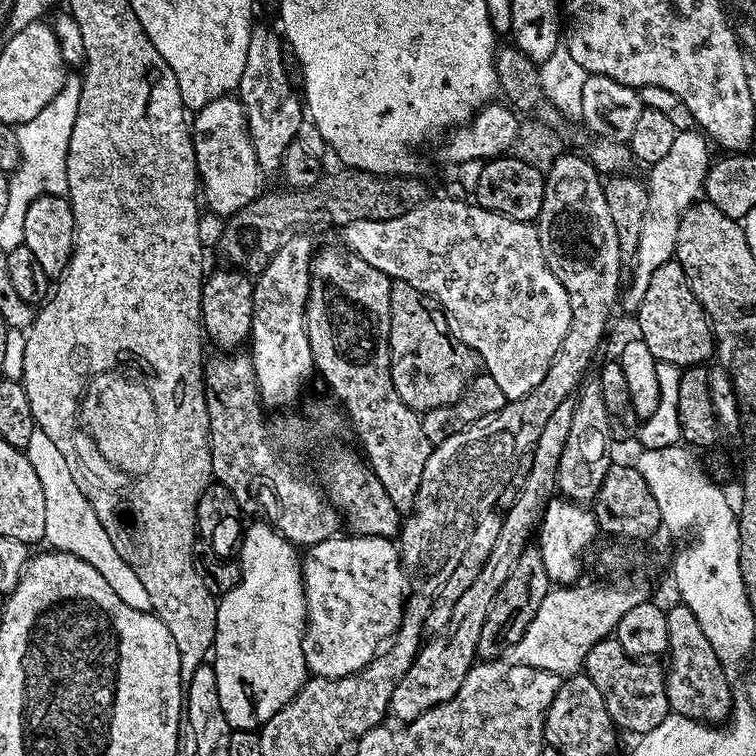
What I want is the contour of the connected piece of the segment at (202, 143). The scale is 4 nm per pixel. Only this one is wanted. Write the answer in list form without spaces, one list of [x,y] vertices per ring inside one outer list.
[[[235,95],[219,96],[195,113],[190,131],[196,171],[200,177],[203,199],[205,196],[208,204],[207,209],[220,217],[230,217],[255,200],[261,191],[262,173],[248,133],[244,107]]]

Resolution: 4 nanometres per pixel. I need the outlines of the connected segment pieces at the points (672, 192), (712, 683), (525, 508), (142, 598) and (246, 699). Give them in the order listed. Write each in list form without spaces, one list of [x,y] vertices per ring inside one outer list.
[[[691,128],[677,132],[668,153],[647,169],[648,205],[646,214],[642,217],[642,234],[638,234],[636,258],[630,264],[632,281],[629,284],[627,281],[622,292],[622,308],[624,304],[629,314],[635,313],[642,298],[646,298],[646,290],[650,286],[654,270],[658,270],[658,266],[675,257],[678,222],[682,220],[684,211],[691,204],[697,203],[704,190],[704,179],[710,163],[708,148],[710,149],[710,141],[699,129]]]
[[[676,602],[673,608],[667,609],[666,626],[670,629],[670,642],[666,653],[667,659],[676,660],[666,672],[666,694],[668,707],[675,715],[685,716],[705,724],[720,726],[732,715],[734,691],[728,685],[729,673],[720,662],[716,648],[706,638],[706,628],[694,618],[683,602]]]
[[[569,398],[550,414],[546,426],[542,426],[542,434],[538,434],[538,442],[532,449],[534,466],[526,477],[526,484],[513,505],[503,513],[502,531],[494,542],[494,550],[490,550],[490,558],[486,558],[486,566],[482,566],[482,574],[474,578],[474,582],[454,602],[454,614],[450,614],[450,622],[440,632],[435,633],[432,640],[425,639],[421,643],[412,665],[402,674],[402,682],[394,686],[394,694],[390,698],[388,711],[391,719],[396,722],[407,722],[426,714],[434,706],[442,702],[450,702],[458,690],[462,690],[462,682],[466,682],[466,674],[477,663],[478,638],[481,637],[482,626],[485,625],[487,611],[494,602],[498,590],[510,576],[510,572],[518,563],[524,548],[533,543],[540,527],[540,520],[548,501],[557,495],[556,475],[559,459],[565,449],[566,438],[569,437],[570,420],[573,417],[575,399]]]
[[[36,428],[34,434],[30,434],[30,442],[26,449],[26,455],[30,466],[34,466],[34,474],[38,474],[38,482],[42,482],[42,495],[46,497],[46,534],[44,540],[49,549],[57,552],[69,552],[82,562],[90,562],[102,578],[106,578],[107,584],[126,602],[126,606],[134,606],[134,610],[143,612],[152,611],[150,594],[146,594],[146,586],[138,582],[138,574],[130,570],[126,558],[114,550],[114,542],[110,542],[110,534],[106,534],[106,526],[98,522],[98,514],[94,514],[94,506],[78,490],[74,482],[74,474],[70,474],[70,466],[66,466],[66,458],[58,451],[58,446],[46,438],[41,428]]]
[[[254,522],[244,532],[244,541],[240,544],[240,560],[238,559],[238,579],[236,585],[225,594],[219,597],[216,606],[216,643],[214,645],[214,660],[216,677],[218,678],[218,702],[222,702],[222,710],[226,714],[226,722],[234,730],[259,730],[263,728],[265,720],[277,712],[281,704],[289,704],[298,693],[306,679],[306,658],[304,657],[304,629],[308,626],[308,611],[306,610],[306,598],[304,597],[304,575],[298,566],[301,561],[301,553],[295,544],[277,532],[272,526],[265,526],[263,523]]]

